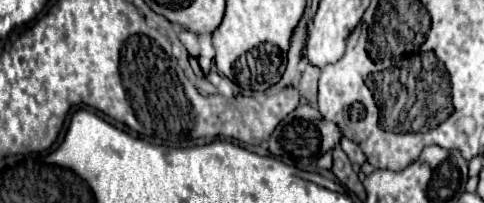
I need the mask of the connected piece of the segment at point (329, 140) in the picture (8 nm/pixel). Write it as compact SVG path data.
M298 105L272 133L270 137L270 153L274 157L280 157L280 161L294 165L298 169L304 169L304 159L318 159L326 151L330 151L334 145L340 143L340 127L332 121L326 121L318 109L310 105Z

